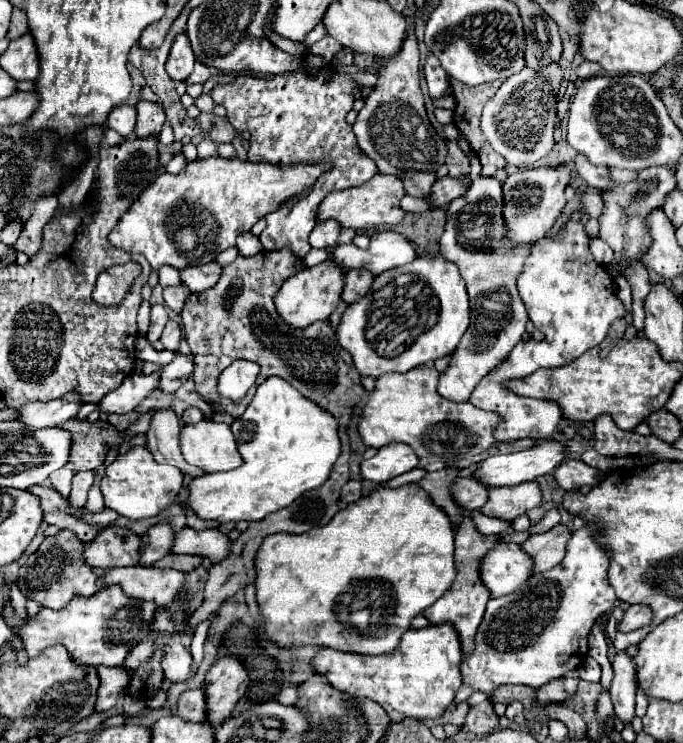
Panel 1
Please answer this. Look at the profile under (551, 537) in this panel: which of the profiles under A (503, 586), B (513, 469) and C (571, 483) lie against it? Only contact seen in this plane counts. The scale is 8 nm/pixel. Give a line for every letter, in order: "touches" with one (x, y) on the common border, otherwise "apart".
A: touches (528, 557)
B: apart
C: apart

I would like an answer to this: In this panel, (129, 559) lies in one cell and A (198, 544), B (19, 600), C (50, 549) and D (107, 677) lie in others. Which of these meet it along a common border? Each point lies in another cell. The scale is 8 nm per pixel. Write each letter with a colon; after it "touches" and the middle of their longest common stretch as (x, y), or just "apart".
A: apart
B: apart
C: touches (84, 558)
D: apart

